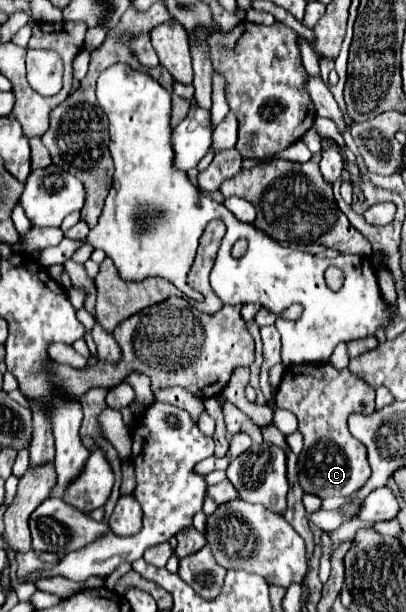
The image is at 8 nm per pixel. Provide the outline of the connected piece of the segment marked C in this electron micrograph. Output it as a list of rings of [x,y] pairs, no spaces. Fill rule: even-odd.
[[[293,364],[283,372],[283,380],[277,390],[277,406],[293,412],[299,420],[299,432],[305,438],[303,452],[299,454],[299,484],[305,492],[319,498],[329,496],[351,496],[365,486],[371,476],[367,464],[367,450],[359,444],[347,430],[347,418],[351,412],[373,412],[375,410],[375,390],[349,372],[349,368],[337,370],[331,364]]]

